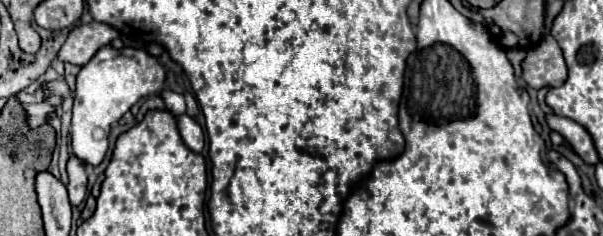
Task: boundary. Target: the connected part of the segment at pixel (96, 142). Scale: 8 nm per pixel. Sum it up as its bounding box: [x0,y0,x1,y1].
[71,46,165,166]

